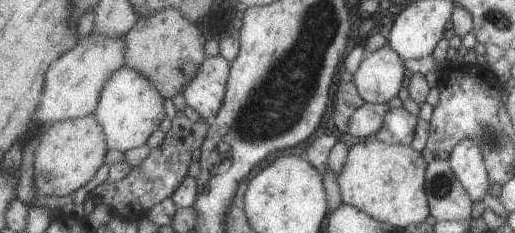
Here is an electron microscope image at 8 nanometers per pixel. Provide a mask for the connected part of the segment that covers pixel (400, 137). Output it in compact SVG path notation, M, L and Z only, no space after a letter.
M405 108L390 109L385 114L384 125L376 133L379 141L388 144L407 144L413 141L418 118Z

